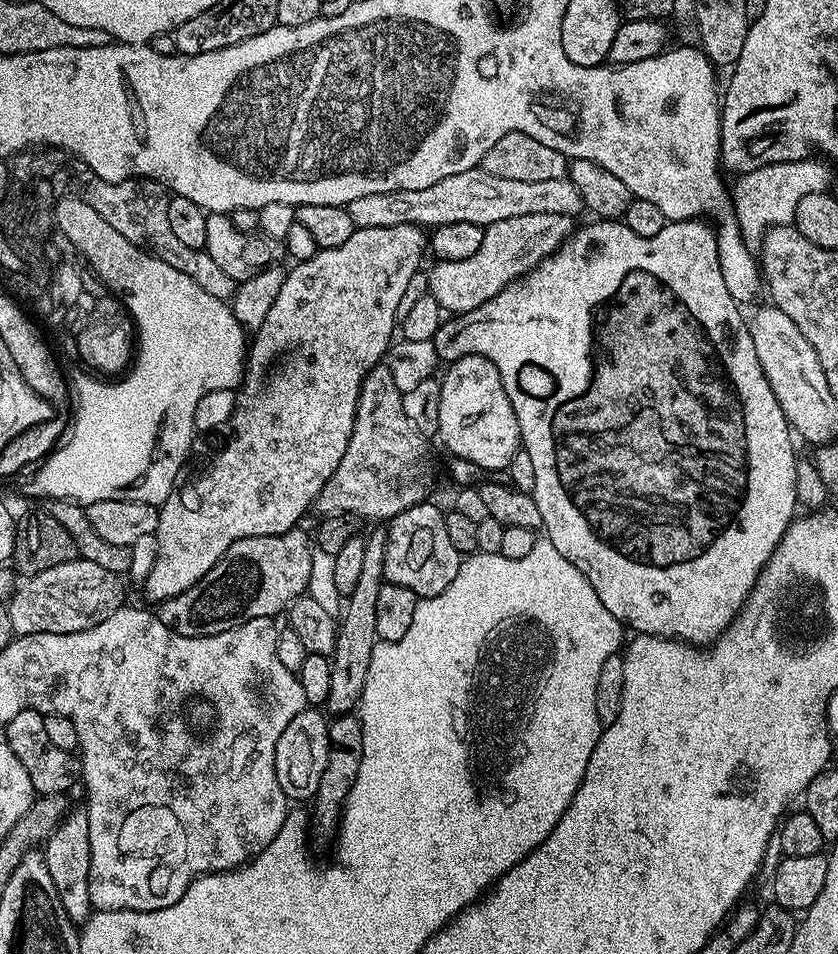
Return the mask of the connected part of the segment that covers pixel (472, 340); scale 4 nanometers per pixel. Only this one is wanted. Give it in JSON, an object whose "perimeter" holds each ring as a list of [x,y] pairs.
{"perimeter":[[[599,218],[591,221],[585,228],[577,227],[572,235],[561,244],[558,251],[547,256],[537,268],[527,272],[525,276],[508,284],[490,302],[482,302],[469,312],[462,312],[445,319],[440,325],[440,329],[432,335],[432,345],[434,350],[438,350],[438,358],[445,365],[453,364],[458,358],[463,356],[481,356],[494,366],[498,366],[498,374],[502,378],[502,386],[506,386],[506,394],[510,398],[510,406],[514,406],[514,414],[518,418],[520,427],[520,442],[523,451],[530,454],[534,465],[534,490],[532,497],[538,502],[538,510],[542,513],[543,531],[546,539],[554,542],[554,550],[566,558],[579,570],[582,575],[594,586],[594,594],[602,598],[602,606],[610,610],[610,614],[618,617],[621,625],[629,626],[633,624],[632,632],[645,636],[663,636],[673,640],[683,640],[685,644],[693,646],[707,646],[713,640],[718,640],[720,636],[732,625],[736,619],[736,613],[746,602],[754,582],[760,577],[760,572],[766,566],[770,554],[778,546],[782,534],[791,526],[794,517],[797,515],[796,509],[796,452],[792,449],[793,433],[788,427],[788,419],[782,414],[782,406],[778,406],[778,398],[774,398],[774,390],[770,390],[770,382],[766,382],[766,374],[762,370],[762,362],[758,362],[758,354],[754,354],[754,342],[748,333],[748,320],[743,316],[741,305],[730,298],[726,291],[726,282],[722,279],[722,266],[718,266],[718,242],[716,233],[711,223],[699,220],[673,220],[665,223],[663,230],[654,234],[654,238],[638,238],[634,230],[630,230],[620,220],[601,220]]]}

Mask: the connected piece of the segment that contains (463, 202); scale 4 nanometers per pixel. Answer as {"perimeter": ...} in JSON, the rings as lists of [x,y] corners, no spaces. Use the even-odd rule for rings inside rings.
{"perimeter":[[[483,166],[462,170],[462,174],[450,174],[450,178],[442,178],[442,182],[426,186],[426,190],[394,190],[386,194],[362,194],[362,198],[354,198],[354,202],[350,202],[346,207],[357,228],[418,224],[428,230],[450,222],[474,222],[487,226],[494,222],[502,222],[506,218],[522,218],[522,214],[562,214],[576,218],[579,217],[579,212],[585,211],[582,194],[578,194],[578,186],[574,186],[574,182],[567,176],[550,178],[543,182],[517,182],[514,178],[498,178],[498,174],[490,174]]]}

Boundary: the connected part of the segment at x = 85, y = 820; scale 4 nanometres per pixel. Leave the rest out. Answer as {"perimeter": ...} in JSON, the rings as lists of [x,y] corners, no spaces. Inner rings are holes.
{"perimeter":[[[73,807],[60,821],[60,825],[50,833],[48,839],[42,845],[46,870],[50,870],[50,879],[54,881],[54,890],[58,890],[58,899],[62,902],[62,910],[72,920],[72,923],[80,926],[92,915],[94,909],[90,902],[90,818],[87,807]]]}

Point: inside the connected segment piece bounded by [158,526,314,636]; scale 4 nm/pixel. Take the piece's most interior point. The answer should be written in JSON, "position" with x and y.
{"position":[258,577]}

